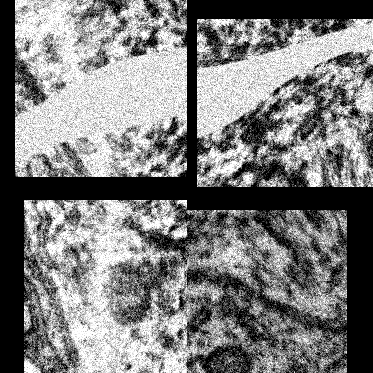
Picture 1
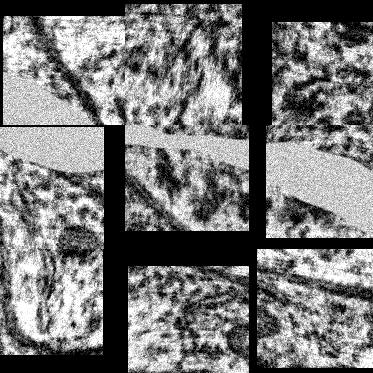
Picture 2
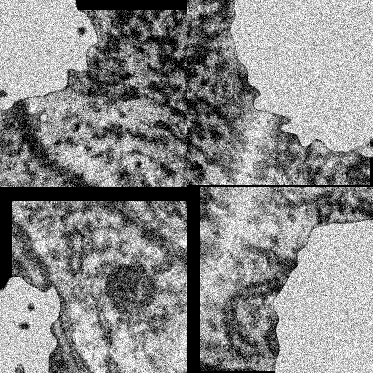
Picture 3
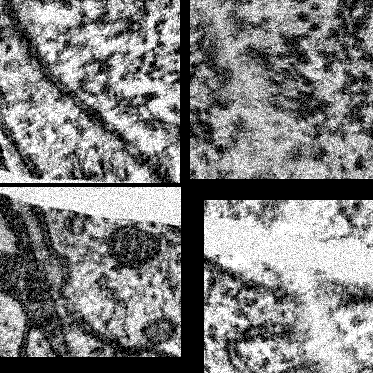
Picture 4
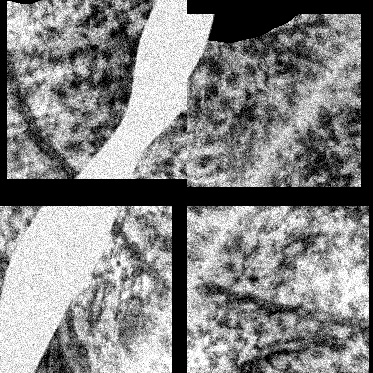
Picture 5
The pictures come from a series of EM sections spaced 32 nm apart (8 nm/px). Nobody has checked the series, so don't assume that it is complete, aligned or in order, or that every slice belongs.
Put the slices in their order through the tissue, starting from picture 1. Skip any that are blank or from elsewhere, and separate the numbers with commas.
1, 2, 3, 5, 4

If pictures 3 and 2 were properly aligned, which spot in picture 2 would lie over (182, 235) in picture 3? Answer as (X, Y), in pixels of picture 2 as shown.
(147, 174)

